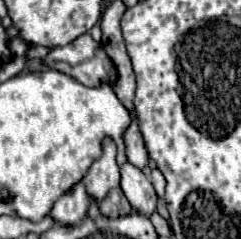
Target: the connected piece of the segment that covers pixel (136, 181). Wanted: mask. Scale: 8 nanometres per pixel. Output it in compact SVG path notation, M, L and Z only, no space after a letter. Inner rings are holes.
M129 162L121 166L121 190L139 214L151 216L157 212L157 194L149 178Z

